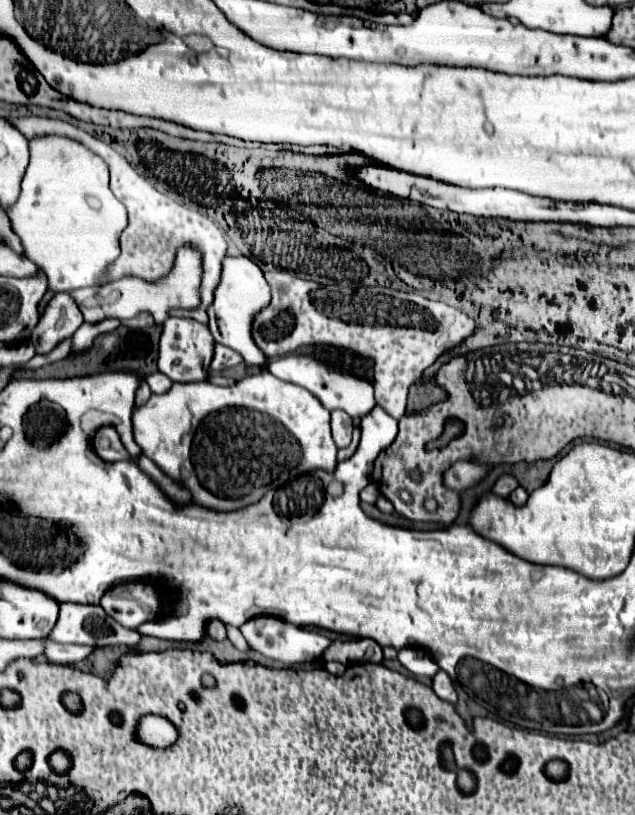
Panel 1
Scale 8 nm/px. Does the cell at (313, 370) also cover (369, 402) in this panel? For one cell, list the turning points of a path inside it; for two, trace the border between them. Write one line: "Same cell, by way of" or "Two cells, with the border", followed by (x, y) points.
Same cell, by way of (324, 374)

